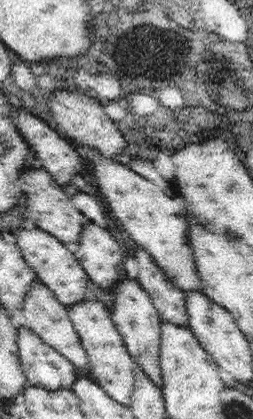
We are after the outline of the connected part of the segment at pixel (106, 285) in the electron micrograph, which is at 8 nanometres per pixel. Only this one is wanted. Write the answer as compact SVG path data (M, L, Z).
M87 221L78 250L74 256L89 276L89 280L102 290L110 290L120 280L118 266L125 260L118 241L110 228L100 228Z

